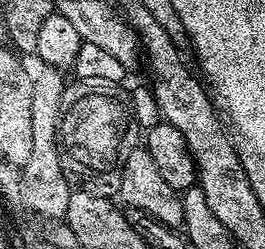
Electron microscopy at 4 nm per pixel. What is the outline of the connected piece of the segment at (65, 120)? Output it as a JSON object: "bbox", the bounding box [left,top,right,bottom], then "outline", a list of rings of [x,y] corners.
{"bbox":[58,79,130,171],"outline":[[[76,79],[65,86],[60,106],[58,142],[67,158],[69,155],[74,162],[93,167],[96,171],[117,166],[121,158],[120,146],[128,135],[128,123],[130,125],[130,95],[124,89],[119,83],[89,79]]]}

